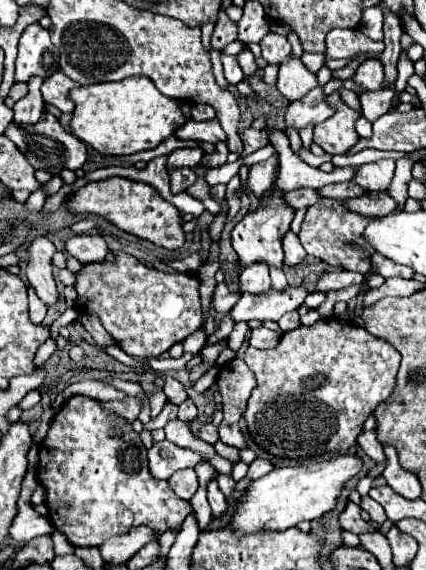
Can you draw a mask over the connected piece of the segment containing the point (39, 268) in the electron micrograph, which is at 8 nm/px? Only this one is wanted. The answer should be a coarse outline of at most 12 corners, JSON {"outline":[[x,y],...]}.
{"outline":[[46,237],[28,241],[26,277],[46,305],[56,303],[52,275],[56,247]]}

